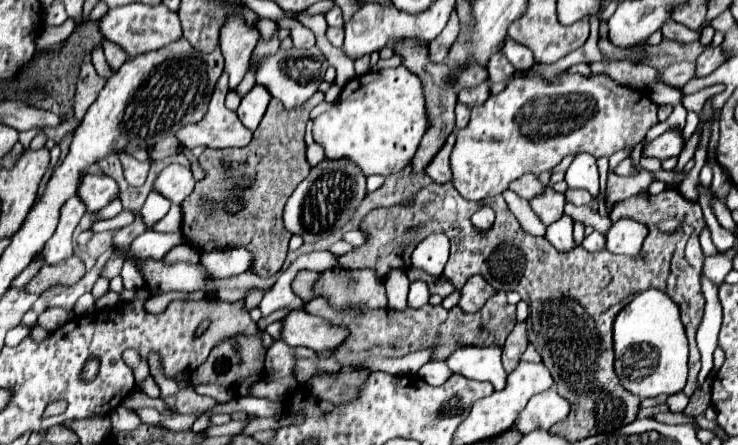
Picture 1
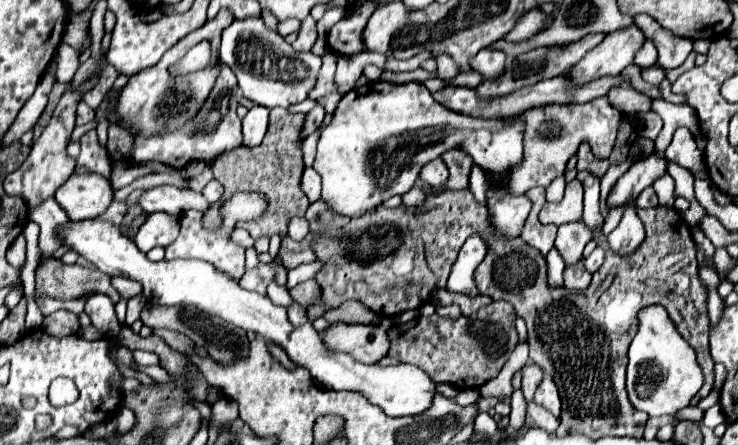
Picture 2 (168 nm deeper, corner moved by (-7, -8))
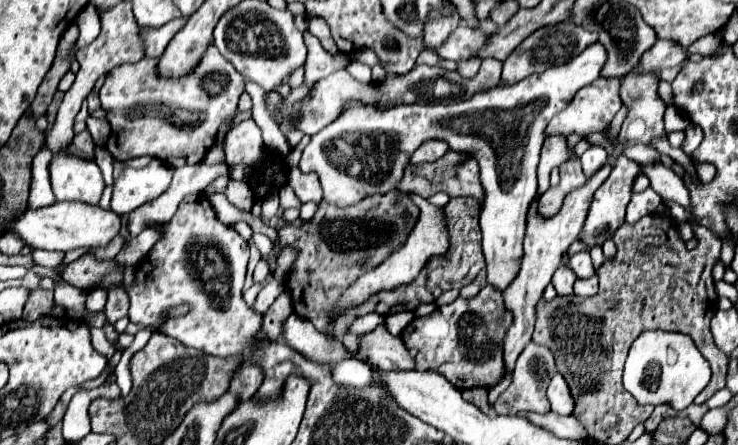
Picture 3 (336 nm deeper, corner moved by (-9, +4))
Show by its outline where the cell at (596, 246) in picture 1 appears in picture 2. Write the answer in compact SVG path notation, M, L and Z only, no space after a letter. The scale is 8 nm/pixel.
M597 246L597 248L585 258L585 268L587 268L589 272L595 272L595 270L603 264L603 258L605 258L605 250L603 250L601 246Z

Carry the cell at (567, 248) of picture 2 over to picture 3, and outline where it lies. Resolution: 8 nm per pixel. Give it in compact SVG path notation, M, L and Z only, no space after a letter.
M559 268L551 280L551 284L555 284L557 296L565 296L565 298L573 296L573 282L575 282L575 276L571 276L571 272L563 272L563 268Z

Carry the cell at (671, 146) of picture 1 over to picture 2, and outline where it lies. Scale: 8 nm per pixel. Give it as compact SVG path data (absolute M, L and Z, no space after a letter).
M657 152L645 156L643 160L635 162L625 176L615 184L613 192L609 194L609 208L615 208L619 204L625 204L627 200L639 196L647 186L651 186L657 178L667 174L669 160L665 156L659 156Z

